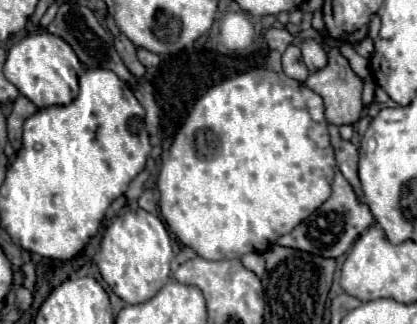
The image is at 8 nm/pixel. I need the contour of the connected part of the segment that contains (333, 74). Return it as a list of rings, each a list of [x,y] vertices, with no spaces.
[[[331,46],[329,48],[329,62],[323,70],[317,70],[313,74],[309,74],[309,78],[305,80],[305,86],[311,88],[313,92],[317,92],[323,102],[325,102],[325,118],[331,124],[353,124],[359,120],[363,104],[361,104],[361,90],[363,90],[363,80],[351,70],[349,60],[341,54],[339,46]]]

